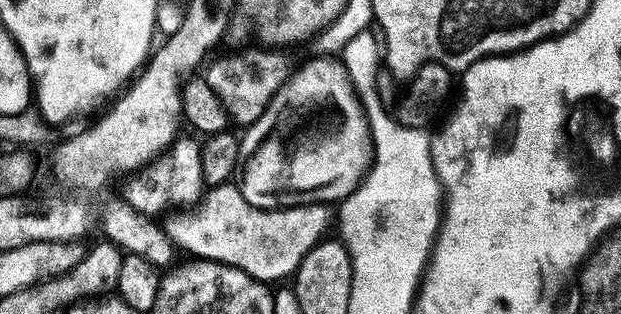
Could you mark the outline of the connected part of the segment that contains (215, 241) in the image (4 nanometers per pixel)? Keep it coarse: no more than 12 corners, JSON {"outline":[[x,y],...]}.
{"outline":[[212,187],[165,223],[180,252],[294,276],[324,238],[308,201],[264,209]]}

